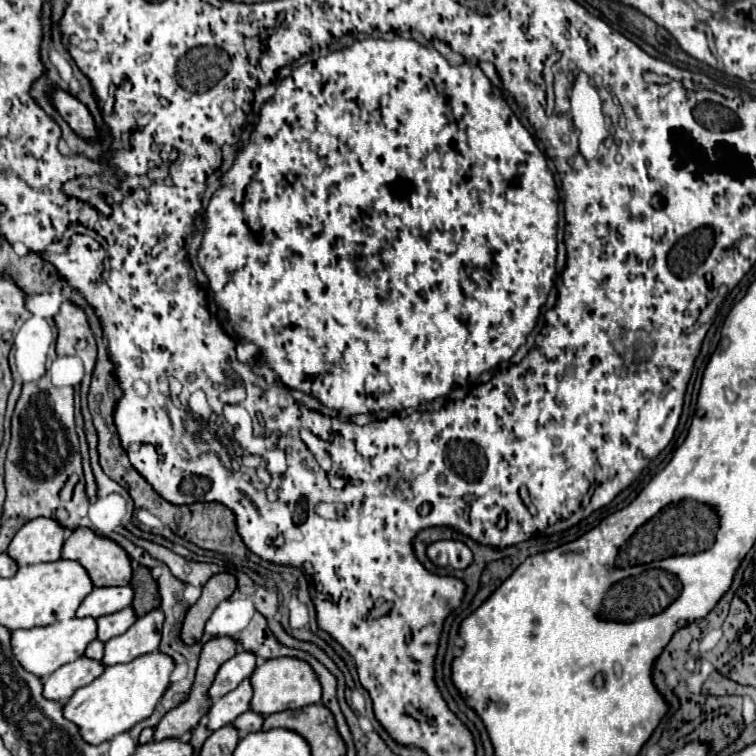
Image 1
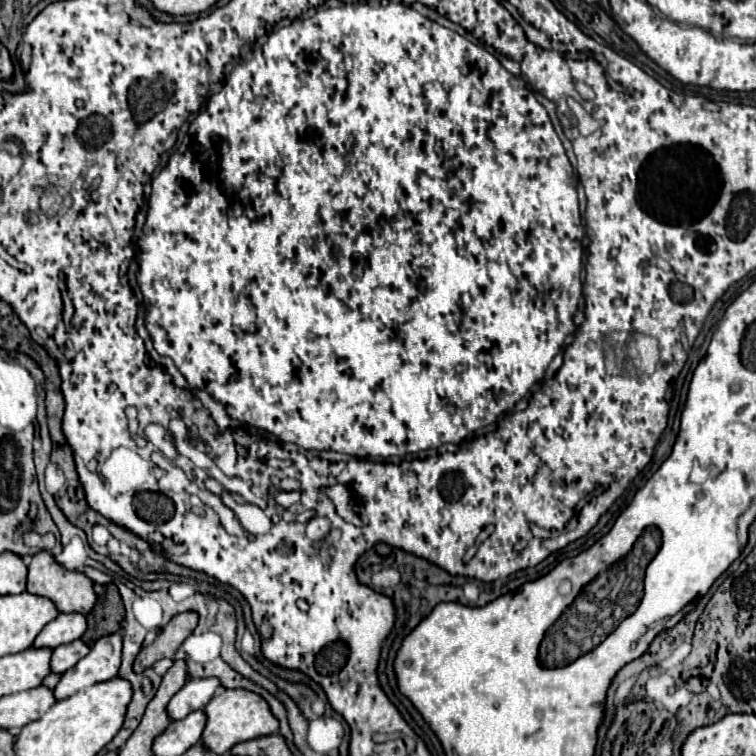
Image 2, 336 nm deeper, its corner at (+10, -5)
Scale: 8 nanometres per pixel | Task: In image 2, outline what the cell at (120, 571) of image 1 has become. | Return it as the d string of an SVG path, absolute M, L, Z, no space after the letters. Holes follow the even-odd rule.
M38 551L32 557L32 563L28 565L26 591L34 593L34 595L40 595L40 597L48 597L50 601L54 601L54 605L60 613L88 615L92 611L94 603L96 603L96 593L92 589L92 581L78 571L66 571L64 567L60 567L48 551Z

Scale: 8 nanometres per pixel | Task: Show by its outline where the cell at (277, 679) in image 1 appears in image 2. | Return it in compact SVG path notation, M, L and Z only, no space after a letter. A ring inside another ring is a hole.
M218 689L202 711L206 713L206 729L202 731L202 745L214 755L228 753L236 743L278 733L278 721L272 717L266 701L260 695L246 689Z

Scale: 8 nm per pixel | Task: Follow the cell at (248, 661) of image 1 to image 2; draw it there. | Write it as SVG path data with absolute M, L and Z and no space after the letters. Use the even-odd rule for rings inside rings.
M214 677L208 679L188 679L186 685L170 699L166 711L168 717L178 721L186 715L190 715L192 711L204 709L206 703L212 699L212 695L220 689L220 681Z

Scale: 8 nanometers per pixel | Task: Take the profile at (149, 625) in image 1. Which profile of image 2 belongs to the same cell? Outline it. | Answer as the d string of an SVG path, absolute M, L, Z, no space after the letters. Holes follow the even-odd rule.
M112 633L100 637L92 645L90 653L84 659L80 659L78 665L74 665L74 669L68 669L60 677L58 685L52 689L54 697L58 701L68 699L94 683L102 683L116 677L120 669L120 657L122 657L122 635Z

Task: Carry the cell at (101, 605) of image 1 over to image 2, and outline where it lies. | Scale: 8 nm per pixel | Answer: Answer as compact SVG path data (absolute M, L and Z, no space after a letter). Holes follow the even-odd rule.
M60 613L56 619L52 619L34 639L32 647L50 647L56 649L58 645L72 643L82 637L86 631L86 619L80 613Z

